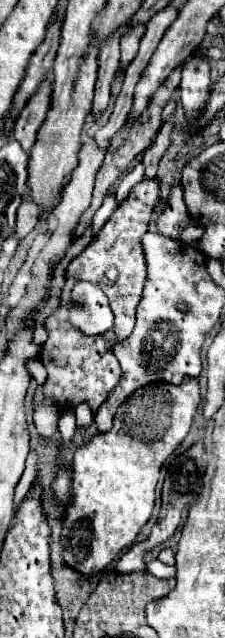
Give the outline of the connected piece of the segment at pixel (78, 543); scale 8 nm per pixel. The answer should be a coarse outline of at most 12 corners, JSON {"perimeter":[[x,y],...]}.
{"perimeter":[[198,379],[170,383],[170,429],[96,433],[72,461],[62,557],[100,573],[152,515]]}

